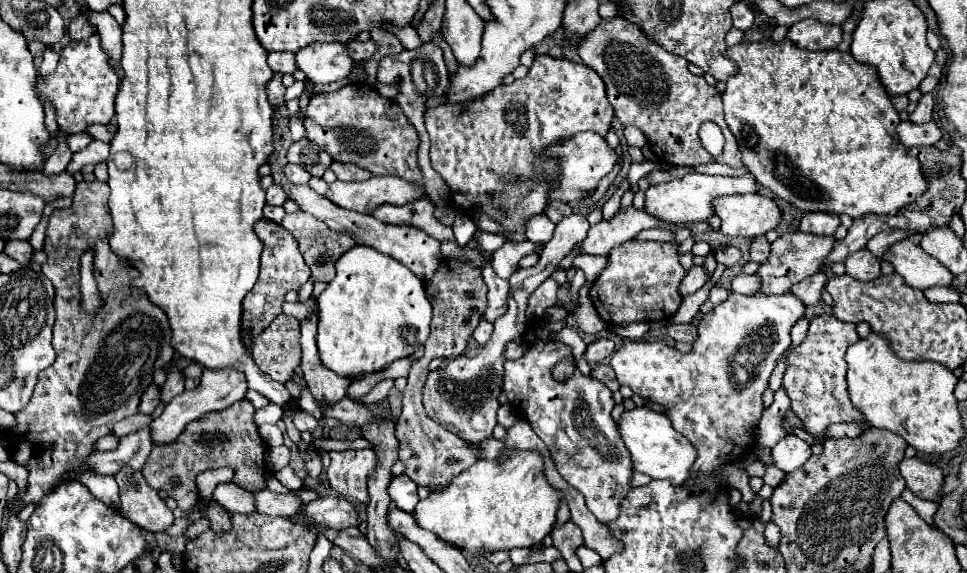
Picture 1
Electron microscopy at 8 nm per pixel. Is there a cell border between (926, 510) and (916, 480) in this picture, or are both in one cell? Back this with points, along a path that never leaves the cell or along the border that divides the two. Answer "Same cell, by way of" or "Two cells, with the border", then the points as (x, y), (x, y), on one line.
Two cells, with the border (907, 488), (922, 499), (938, 502)

